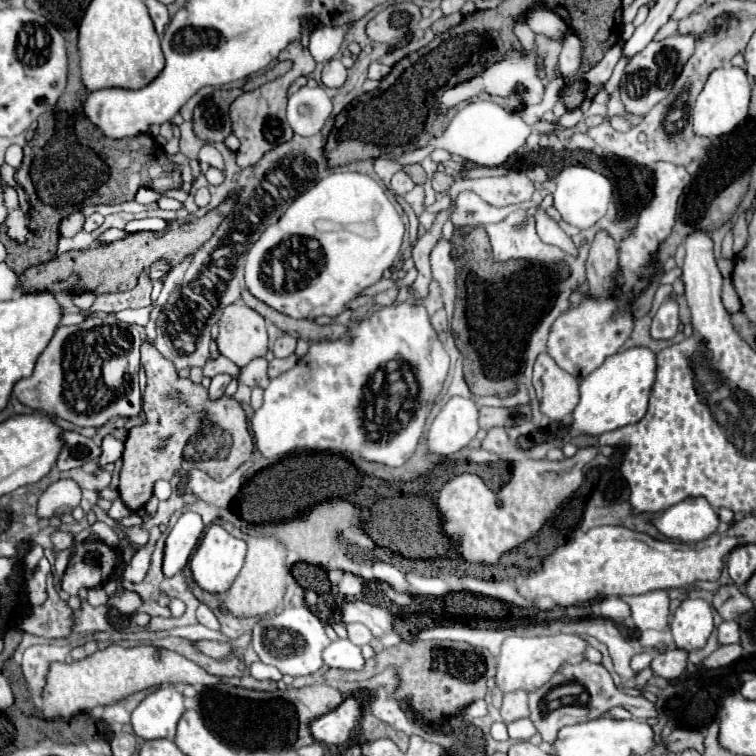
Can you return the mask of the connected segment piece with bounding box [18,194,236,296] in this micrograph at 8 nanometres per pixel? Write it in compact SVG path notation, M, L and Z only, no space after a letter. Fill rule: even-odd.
M232 194L230 200L226 200L200 220L192 220L182 226L178 226L178 222L168 222L168 228L164 232L136 232L118 242L94 246L86 252L66 252L50 262L32 266L18 276L18 286L24 292L50 292L56 296L82 292L92 292L98 296L120 290L132 290L138 284L138 276L158 260L172 260L172 264L178 264L188 254L194 254L218 228L218 214L220 220L226 218L226 212L230 212L234 204L234 196L236 194Z

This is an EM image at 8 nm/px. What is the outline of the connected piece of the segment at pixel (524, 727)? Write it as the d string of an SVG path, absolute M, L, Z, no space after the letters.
M522 718L522 720L508 724L508 734L510 734L512 740L522 742L522 740L530 740L536 734L536 728L532 726L530 718Z

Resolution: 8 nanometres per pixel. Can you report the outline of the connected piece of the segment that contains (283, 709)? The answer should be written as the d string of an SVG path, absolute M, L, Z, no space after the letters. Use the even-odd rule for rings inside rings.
M216 684L212 688L206 688L200 694L200 706L202 706L202 718L206 722L206 728L224 744L230 744L232 748L248 748L248 750L284 750L292 748L298 750L302 746L308 746L314 742L310 734L310 722L320 718L322 714L338 708L344 702L344 694L328 684L314 684L300 690L276 690L276 692L258 692L248 688L236 688L230 684Z

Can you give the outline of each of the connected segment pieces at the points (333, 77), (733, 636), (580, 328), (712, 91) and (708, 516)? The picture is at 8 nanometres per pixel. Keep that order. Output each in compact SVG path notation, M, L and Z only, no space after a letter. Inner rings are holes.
M330 60L322 70L322 84L328 88L340 88L346 82L346 68L340 60Z
M722 622L718 626L718 642L720 644L736 644L738 642L738 624L736 622Z
M584 298L578 308L568 310L556 318L556 322L552 324L550 334L548 334L546 352L568 374L572 374L576 378L588 376L588 372L594 372L608 356L616 354L632 332L634 318L632 318L630 306L620 316L614 316L614 312L616 312L614 298L602 298L602 300Z
M724 66L714 70L692 110L694 134L706 138L718 138L722 134L732 132L748 116L748 104L750 104L750 82L746 72L736 66Z
M702 496L686 498L660 514L654 526L668 538L682 542L698 542L718 530L720 518L710 502Z

